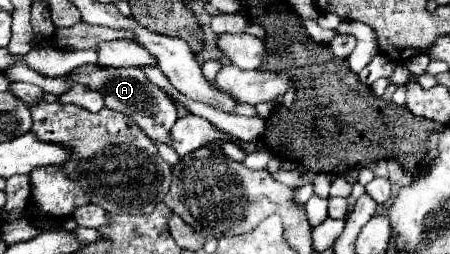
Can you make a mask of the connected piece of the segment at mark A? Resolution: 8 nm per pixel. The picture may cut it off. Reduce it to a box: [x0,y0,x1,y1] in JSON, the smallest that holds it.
[68,65,176,145]

